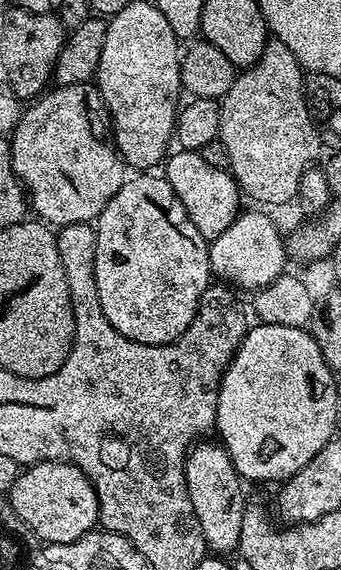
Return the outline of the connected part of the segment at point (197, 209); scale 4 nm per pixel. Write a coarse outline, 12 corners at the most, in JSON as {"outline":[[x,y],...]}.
{"outline":[[199,152],[167,158],[166,176],[205,239],[241,212],[240,186]]}

